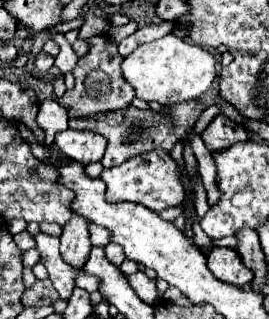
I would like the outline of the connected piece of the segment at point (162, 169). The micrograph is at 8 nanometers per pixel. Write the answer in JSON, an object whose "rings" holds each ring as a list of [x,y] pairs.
{"rings":[[[152,149],[144,155],[136,155],[124,161],[118,167],[108,167],[102,171],[100,179],[106,183],[106,199],[110,203],[116,201],[134,201],[142,203],[148,209],[160,213],[166,207],[176,207],[184,203],[184,185],[178,163],[164,149]]]}

